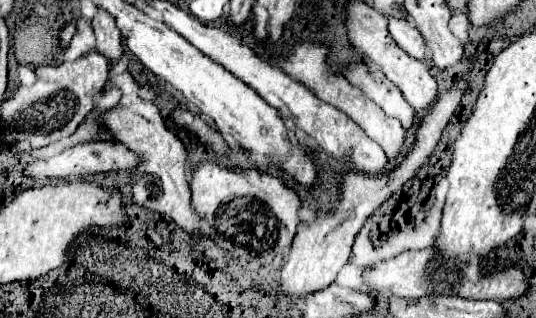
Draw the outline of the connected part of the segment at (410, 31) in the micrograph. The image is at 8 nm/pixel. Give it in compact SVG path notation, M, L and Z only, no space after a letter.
M402 16L402 18L388 18L388 30L394 36L394 40L408 52L412 58L418 58L420 62L426 62L426 42L420 36L420 32Z

